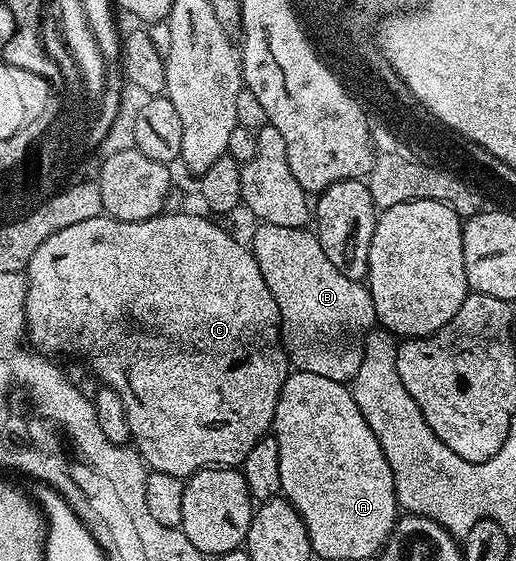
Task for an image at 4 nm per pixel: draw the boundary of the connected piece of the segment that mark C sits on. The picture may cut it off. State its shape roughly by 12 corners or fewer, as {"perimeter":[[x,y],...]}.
{"perimeter":[[99,215],[26,334],[122,397],[151,470],[239,468],[285,377],[251,250]]}

